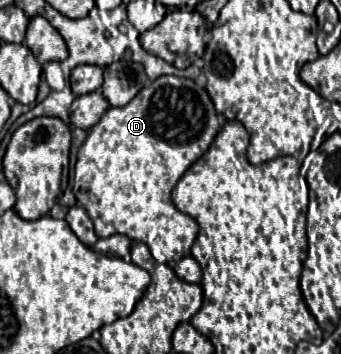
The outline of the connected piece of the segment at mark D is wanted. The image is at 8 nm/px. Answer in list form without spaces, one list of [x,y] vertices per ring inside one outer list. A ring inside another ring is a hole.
[[[160,76],[160,80],[154,80],[150,86],[142,88],[124,108],[108,108],[102,120],[90,130],[86,142],[80,146],[74,168],[76,200],[92,218],[98,238],[122,234],[130,240],[144,242],[154,260],[160,264],[172,266],[188,256],[190,246],[198,236],[198,224],[172,204],[170,192],[182,174],[208,150],[218,130],[220,124],[208,92],[196,86],[190,78]]]

